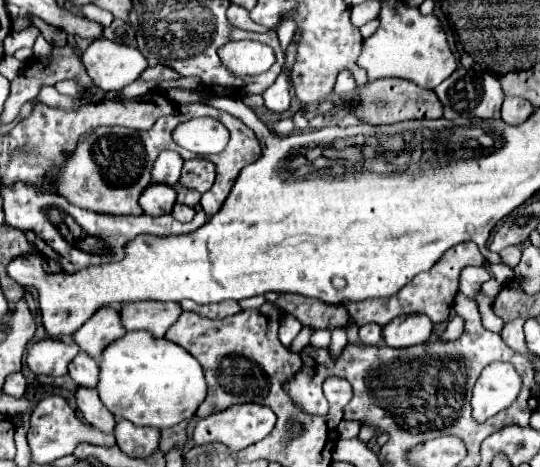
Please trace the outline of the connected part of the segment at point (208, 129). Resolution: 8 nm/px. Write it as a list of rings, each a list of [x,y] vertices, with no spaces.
[[[210,117],[188,120],[174,130],[174,142],[198,156],[218,154],[228,144],[228,136],[226,126]]]

